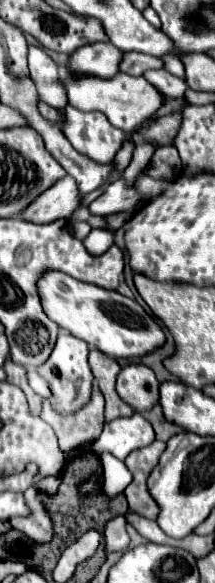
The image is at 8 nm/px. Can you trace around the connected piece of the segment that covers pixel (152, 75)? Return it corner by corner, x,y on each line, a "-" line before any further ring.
163,69
159,71
149,71
143,75
151,85
155,85
157,89
161,89
161,93
165,93
165,97
169,99
177,99
177,97
185,97
185,91
189,89
187,87
187,81
181,79
181,77
175,77

